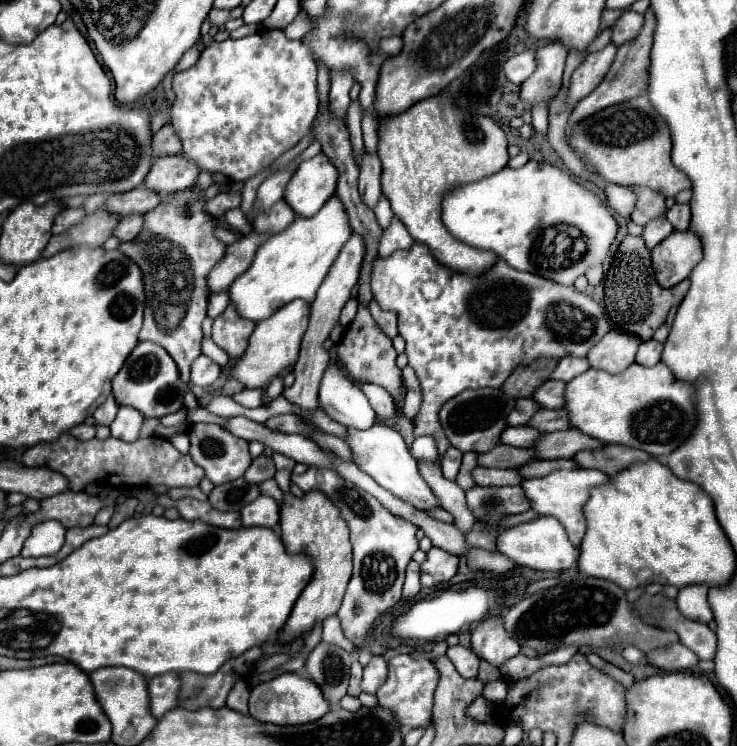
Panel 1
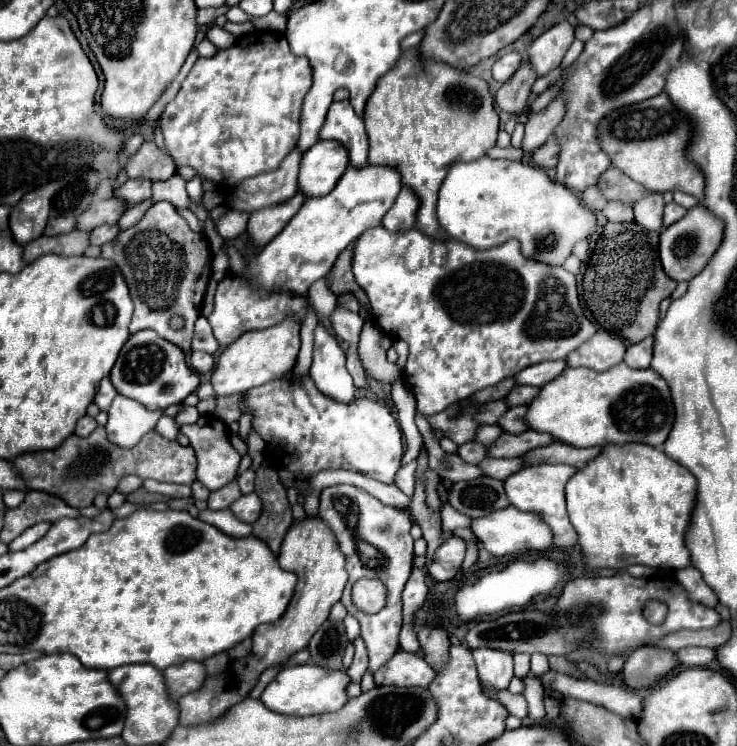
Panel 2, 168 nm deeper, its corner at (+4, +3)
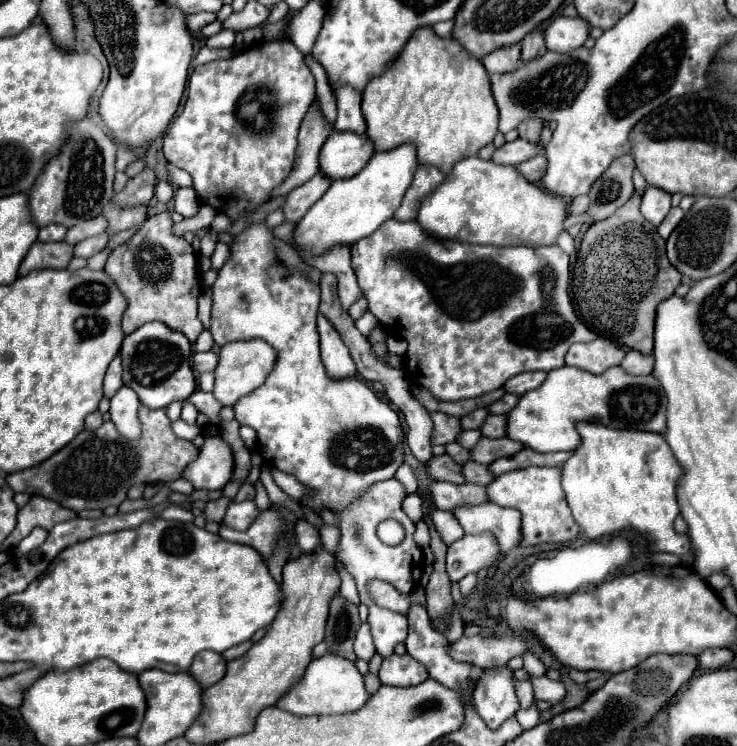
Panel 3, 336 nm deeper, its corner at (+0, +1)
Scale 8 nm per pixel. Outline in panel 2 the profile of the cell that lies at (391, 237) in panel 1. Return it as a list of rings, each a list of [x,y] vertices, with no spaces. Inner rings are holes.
[[[403,186],[395,204],[393,204],[393,208],[385,214],[383,226],[387,230],[391,230],[391,234],[399,234],[403,230],[409,230],[411,226],[415,226],[417,208],[419,208],[417,196],[409,188]]]

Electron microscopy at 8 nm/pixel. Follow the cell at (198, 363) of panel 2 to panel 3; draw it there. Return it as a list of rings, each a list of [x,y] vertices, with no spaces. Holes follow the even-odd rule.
[[[203,352],[203,354],[193,354],[193,368],[201,372],[213,372],[217,368],[217,354],[215,352]]]

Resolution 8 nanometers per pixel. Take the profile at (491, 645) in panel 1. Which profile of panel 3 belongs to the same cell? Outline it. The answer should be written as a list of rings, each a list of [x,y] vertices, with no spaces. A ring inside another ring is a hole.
[[[507,666],[481,674],[473,694],[473,708],[491,730],[517,714],[519,700],[515,696],[515,678]]]

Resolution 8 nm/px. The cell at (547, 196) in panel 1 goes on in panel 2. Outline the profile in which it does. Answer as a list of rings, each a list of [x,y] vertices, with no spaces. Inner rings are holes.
[[[483,156],[475,162],[459,162],[449,168],[439,188],[437,220],[451,238],[467,242],[467,246],[491,248],[503,244],[509,238],[515,238],[519,240],[525,258],[547,262],[551,266],[563,266],[563,262],[571,256],[573,246],[579,240],[587,240],[597,230],[595,212],[587,210],[587,206],[583,206],[567,186],[551,180],[543,168],[511,160],[493,160],[489,156]]]

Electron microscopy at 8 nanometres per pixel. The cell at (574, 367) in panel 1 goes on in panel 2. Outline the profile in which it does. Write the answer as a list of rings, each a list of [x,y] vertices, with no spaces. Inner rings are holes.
[[[547,360],[547,362],[541,362],[541,364],[521,370],[515,378],[517,378],[517,384],[529,384],[529,386],[541,388],[547,382],[555,380],[563,372],[563,368],[567,368],[565,360]]]

